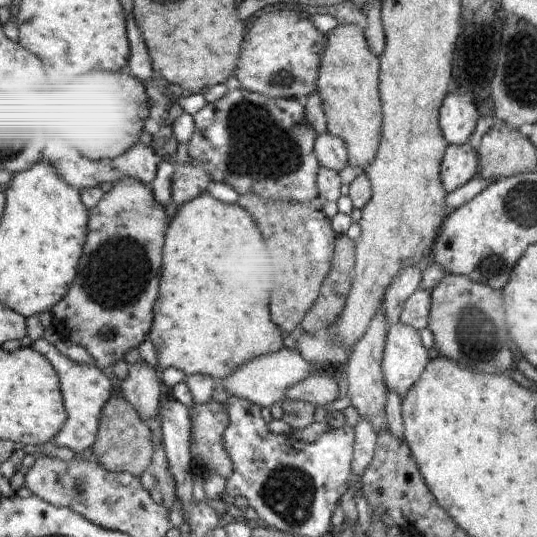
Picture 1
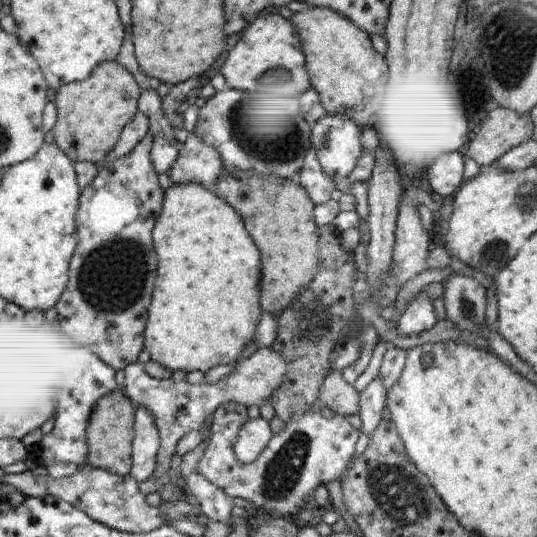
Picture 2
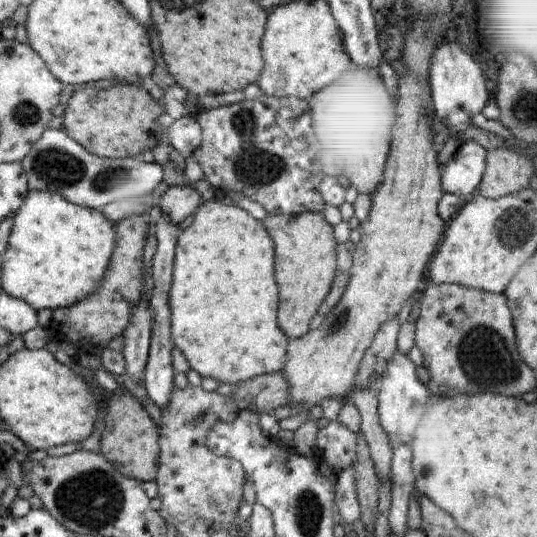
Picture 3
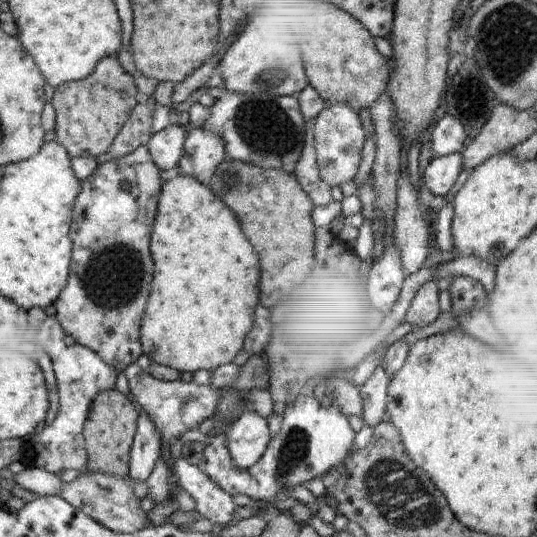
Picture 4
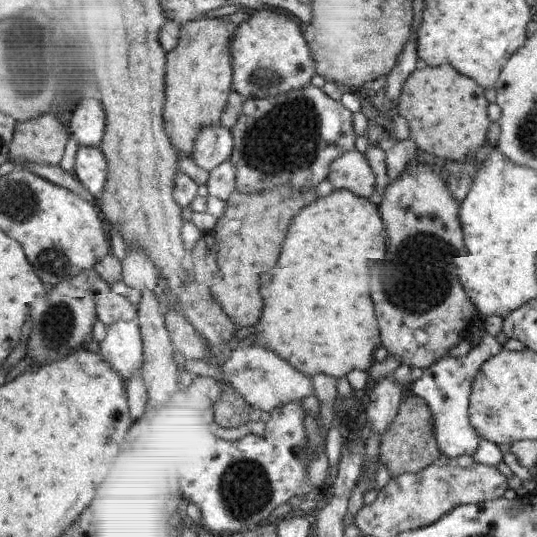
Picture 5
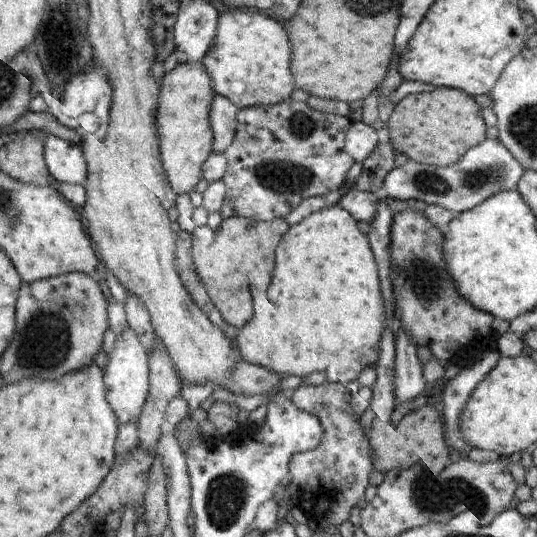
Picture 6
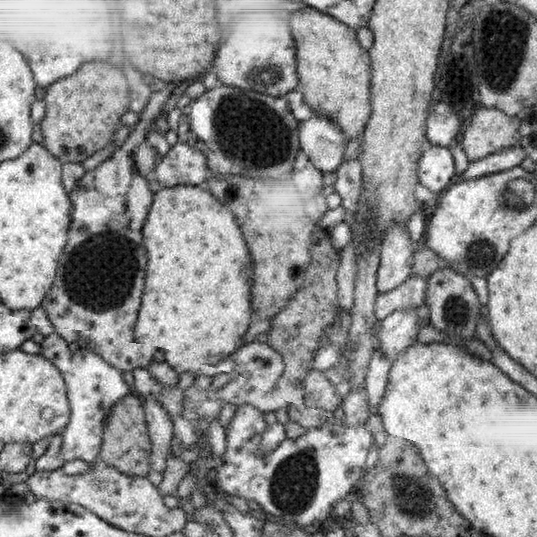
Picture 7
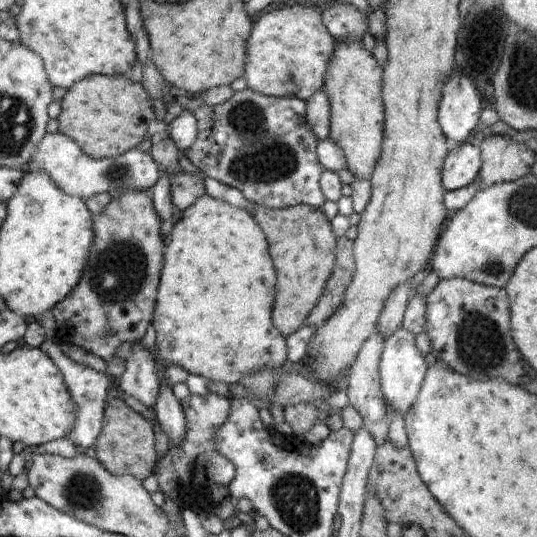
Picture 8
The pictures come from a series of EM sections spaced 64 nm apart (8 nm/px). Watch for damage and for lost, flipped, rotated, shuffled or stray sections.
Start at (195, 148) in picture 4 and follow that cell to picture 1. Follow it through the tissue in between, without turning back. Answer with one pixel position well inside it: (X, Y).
(188, 183)

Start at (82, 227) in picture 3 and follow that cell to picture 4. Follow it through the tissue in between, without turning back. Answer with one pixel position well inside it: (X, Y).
(30, 256)

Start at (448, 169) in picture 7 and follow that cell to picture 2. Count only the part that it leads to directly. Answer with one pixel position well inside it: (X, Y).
(445, 174)

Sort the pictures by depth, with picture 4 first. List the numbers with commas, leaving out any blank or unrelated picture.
4, 2, 7, 5, 1, 8, 6, 3

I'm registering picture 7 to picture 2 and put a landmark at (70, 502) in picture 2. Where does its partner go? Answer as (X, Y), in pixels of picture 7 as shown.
(82, 505)

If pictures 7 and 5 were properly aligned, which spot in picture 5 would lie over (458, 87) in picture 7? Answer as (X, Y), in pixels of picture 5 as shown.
(74, 89)

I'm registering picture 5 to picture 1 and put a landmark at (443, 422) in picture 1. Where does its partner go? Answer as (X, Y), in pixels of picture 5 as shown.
(85, 423)

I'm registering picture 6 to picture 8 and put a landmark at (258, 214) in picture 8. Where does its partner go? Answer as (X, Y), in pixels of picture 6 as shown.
(287, 222)

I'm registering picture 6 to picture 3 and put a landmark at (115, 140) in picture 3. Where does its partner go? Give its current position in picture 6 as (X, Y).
(430, 148)

